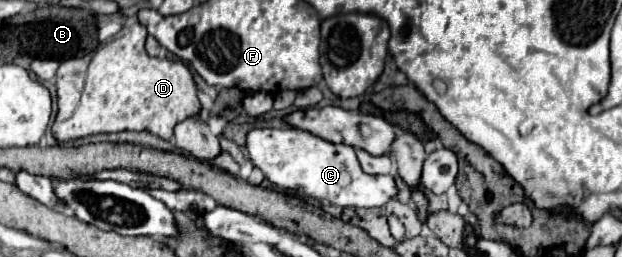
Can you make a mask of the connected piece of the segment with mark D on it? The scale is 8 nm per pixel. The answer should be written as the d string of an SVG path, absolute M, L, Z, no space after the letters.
M133 21L119 37L95 51L79 107L59 111L55 117L51 131L57 141L73 141L95 133L117 133L127 129L147 129L161 139L171 139L175 123L199 113L201 105L191 71L181 61L149 57L145 39L147 29L139 21Z

